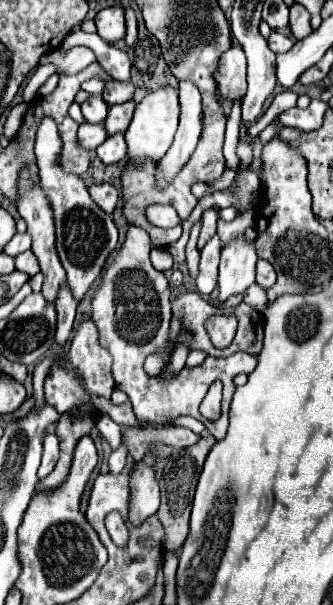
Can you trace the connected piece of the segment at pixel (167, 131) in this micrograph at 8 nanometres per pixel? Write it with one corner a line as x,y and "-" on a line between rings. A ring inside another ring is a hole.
167,86
161,90
155,90
151,94
147,94
135,108
133,120
125,132
125,142
129,146
127,152
127,168
137,168
141,164
145,164
145,160
153,160
159,162
163,158
163,154
169,150
175,130
177,130
177,122
179,122
179,100
177,100
177,90

